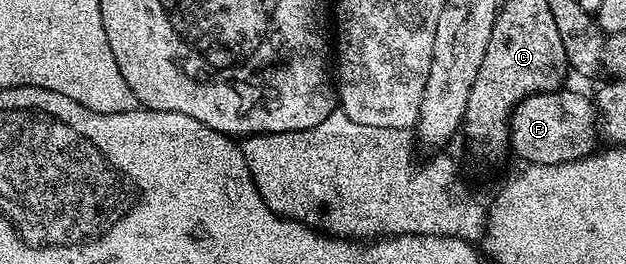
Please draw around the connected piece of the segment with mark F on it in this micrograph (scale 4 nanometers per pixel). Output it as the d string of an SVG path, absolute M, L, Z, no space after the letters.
M568 88L550 90L544 94L534 94L520 100L519 105L511 113L511 141L510 149L516 150L524 159L524 163L536 166L537 164L561 164L562 162L576 162L578 158L585 158L596 149L597 138L597 110L583 94Z

